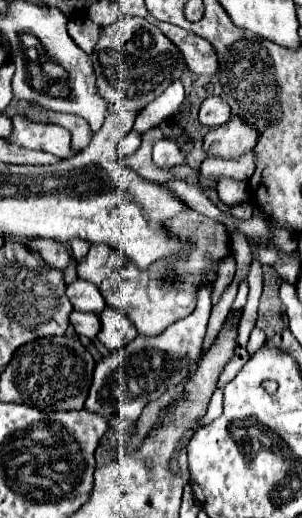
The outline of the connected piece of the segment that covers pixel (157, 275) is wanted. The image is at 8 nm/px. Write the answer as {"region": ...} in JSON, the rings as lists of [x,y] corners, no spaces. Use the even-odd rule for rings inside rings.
{"region":[[[186,210],[166,220],[166,230],[182,242],[190,242],[192,250],[186,256],[168,256],[150,264],[148,270],[140,270],[120,250],[108,244],[92,244],[88,254],[76,264],[78,278],[98,286],[110,308],[120,308],[142,336],[158,336],[172,322],[188,316],[196,306],[196,292],[202,282],[214,282],[218,278],[218,264],[232,254],[230,236],[222,222],[200,216],[194,210]]]}

